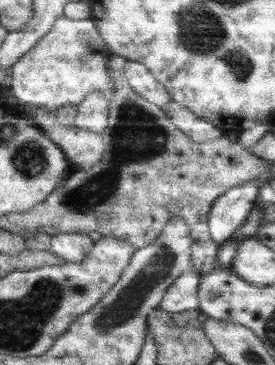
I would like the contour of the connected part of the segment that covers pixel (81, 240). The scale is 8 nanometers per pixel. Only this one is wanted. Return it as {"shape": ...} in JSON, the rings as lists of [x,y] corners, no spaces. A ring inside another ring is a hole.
{"shape":[[[56,233],[51,237],[50,244],[52,253],[66,262],[78,263],[83,261],[88,253],[92,252],[96,243],[86,234]]]}

